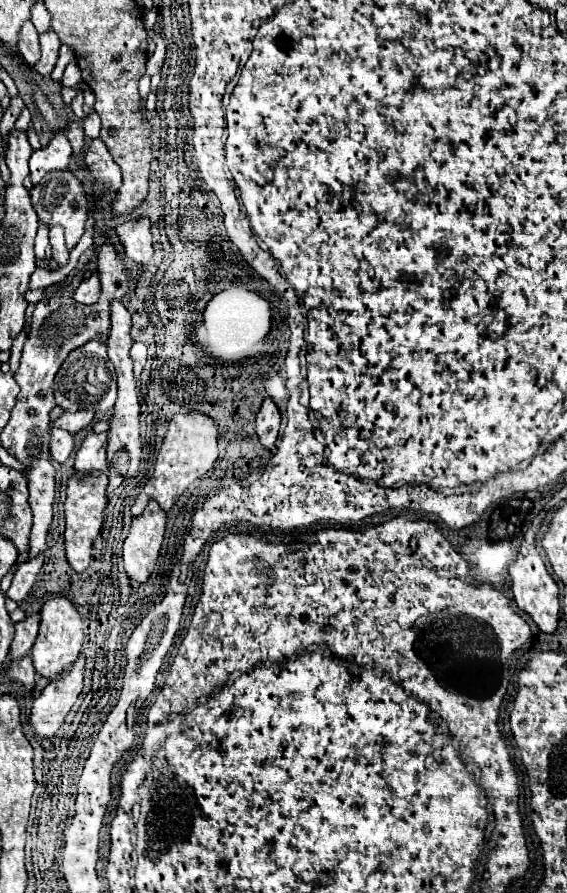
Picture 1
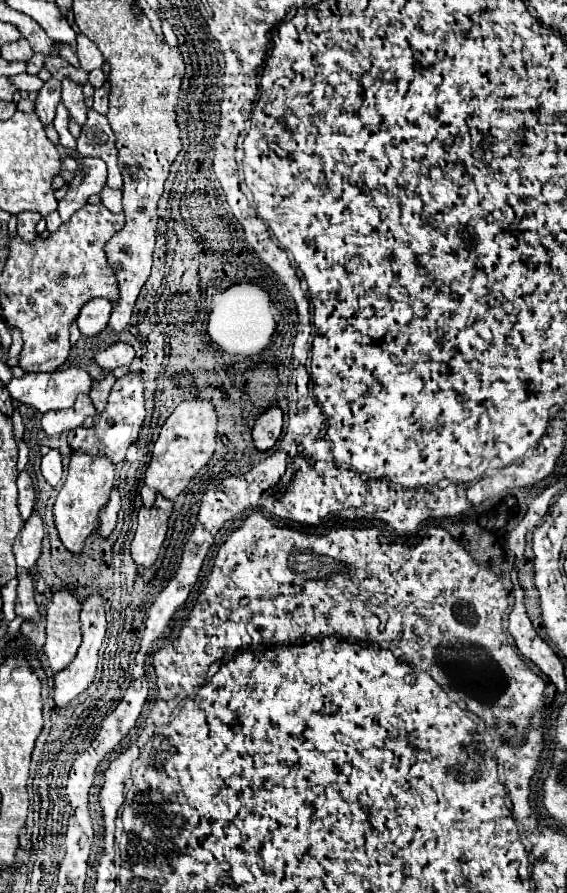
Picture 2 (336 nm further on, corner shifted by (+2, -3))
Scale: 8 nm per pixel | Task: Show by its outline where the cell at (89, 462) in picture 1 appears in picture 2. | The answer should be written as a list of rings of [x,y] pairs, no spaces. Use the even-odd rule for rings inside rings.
[[[127,374],[123,378],[117,378],[111,392],[109,392],[109,402],[107,408],[101,416],[93,420],[89,426],[79,426],[73,432],[69,432],[69,446],[73,450],[81,450],[89,456],[103,456],[109,458],[111,462],[121,462],[125,460],[127,448],[137,440],[139,430],[143,426],[145,418],[145,406],[143,406],[143,382],[137,374]]]

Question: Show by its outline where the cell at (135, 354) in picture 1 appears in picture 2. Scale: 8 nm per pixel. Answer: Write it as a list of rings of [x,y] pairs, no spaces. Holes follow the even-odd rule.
[[[117,342],[117,344],[93,354],[97,364],[101,368],[109,368],[109,370],[115,370],[119,366],[129,366],[133,356],[135,356],[135,350],[131,348],[131,344],[125,344],[125,342]]]

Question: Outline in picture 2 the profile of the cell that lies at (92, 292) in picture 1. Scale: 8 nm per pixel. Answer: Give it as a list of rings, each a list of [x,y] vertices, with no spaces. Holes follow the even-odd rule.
[[[107,298],[89,300],[77,316],[77,326],[79,326],[81,334],[83,336],[97,336],[105,328],[109,314],[111,314],[111,302]]]

